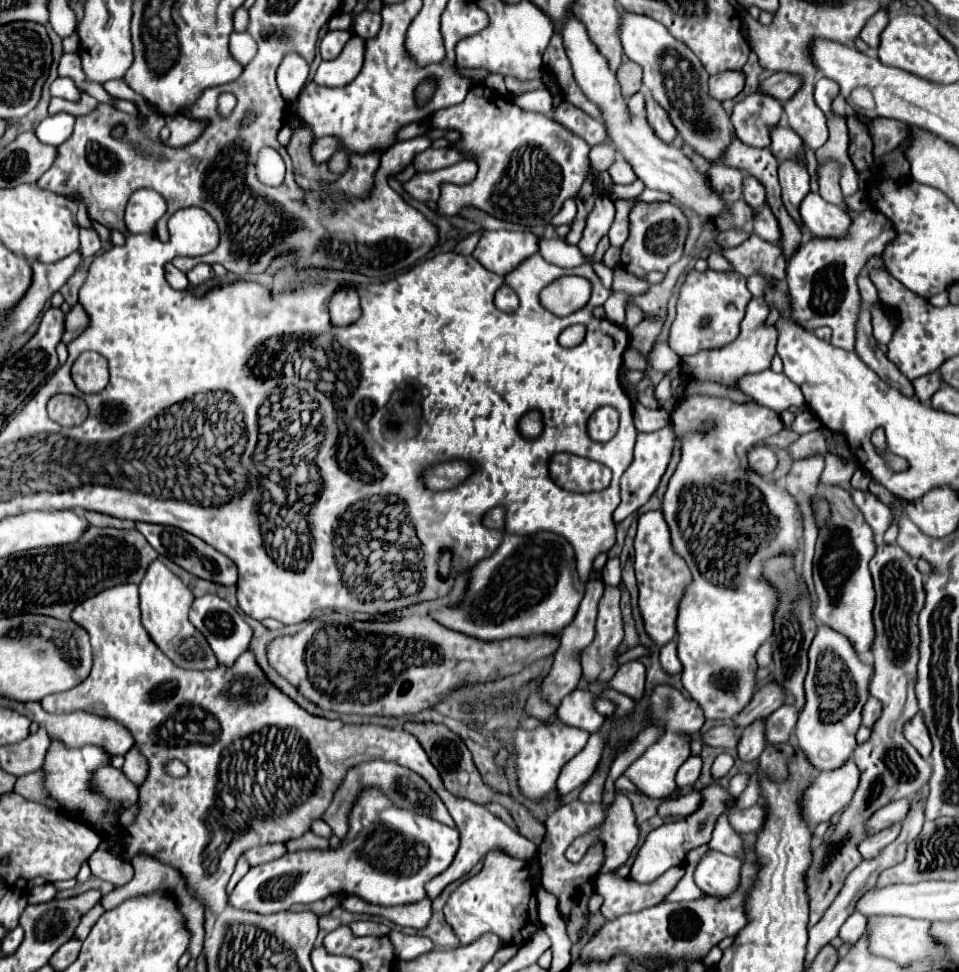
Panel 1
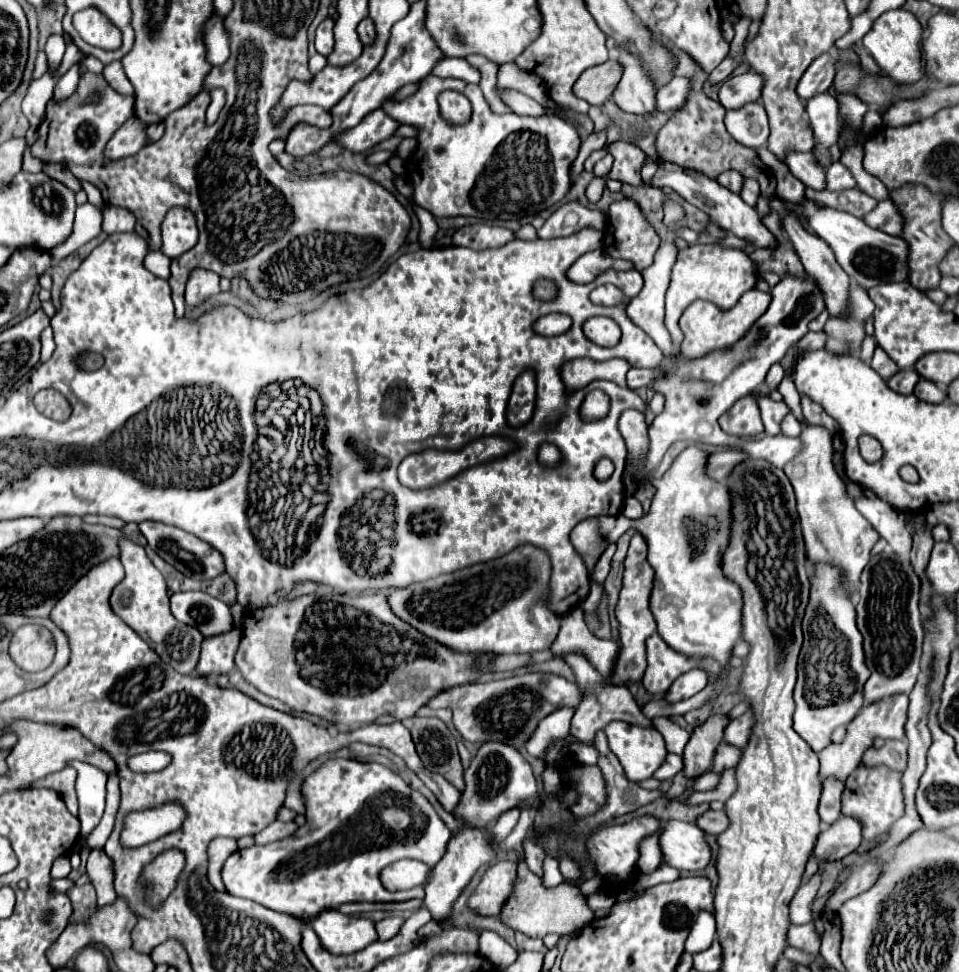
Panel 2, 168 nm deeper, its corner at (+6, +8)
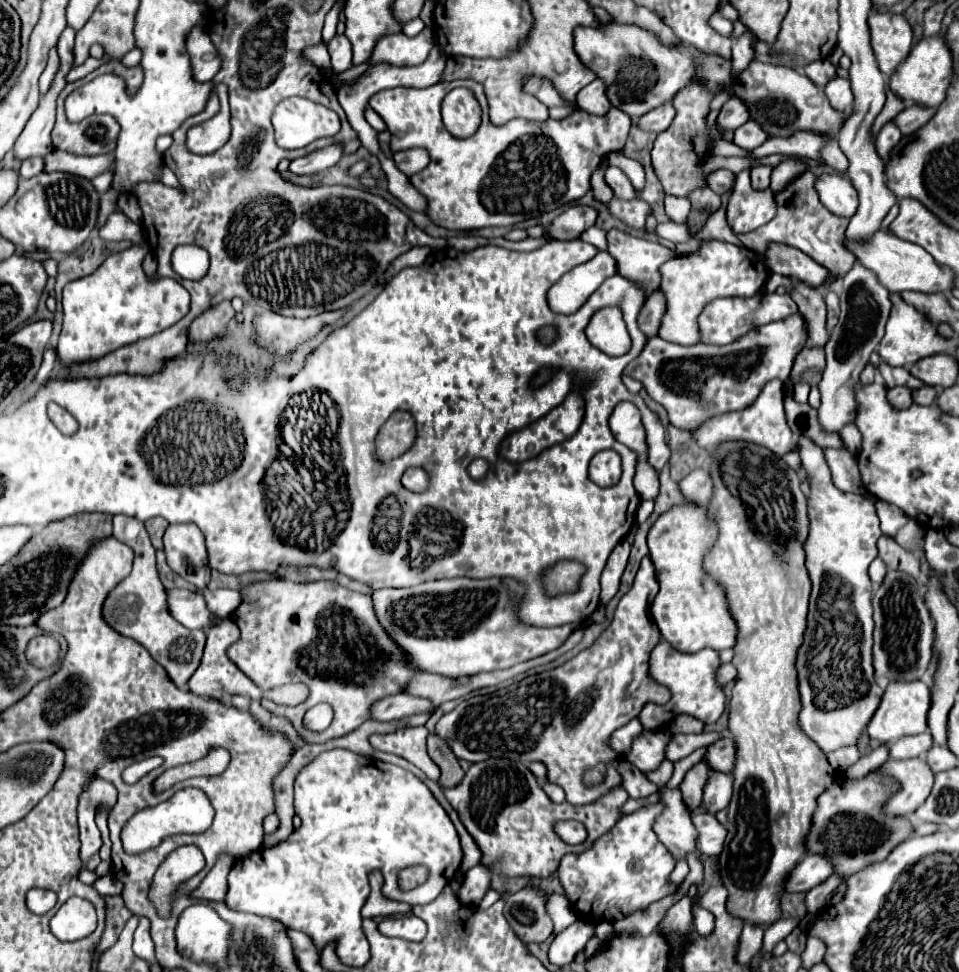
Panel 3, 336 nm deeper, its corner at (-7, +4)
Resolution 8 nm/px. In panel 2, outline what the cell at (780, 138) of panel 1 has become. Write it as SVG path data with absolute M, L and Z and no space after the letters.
M789 152L785 164L793 172L793 176L797 176L805 186L815 190L825 188L825 170L815 164L811 152Z

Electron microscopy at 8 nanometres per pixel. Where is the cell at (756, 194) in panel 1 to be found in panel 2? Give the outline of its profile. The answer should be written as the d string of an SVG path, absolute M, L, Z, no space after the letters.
M727 170L727 172L719 174L717 180L719 180L719 184L723 184L725 188L729 188L733 192L741 192L741 188L743 188L743 176L735 170Z

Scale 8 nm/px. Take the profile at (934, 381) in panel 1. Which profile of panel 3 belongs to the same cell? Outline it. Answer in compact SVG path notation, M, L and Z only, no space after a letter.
M898 386L898 388L890 388L888 390L888 402L892 402L892 406L896 406L896 410L904 410L908 406L912 406L912 390Z

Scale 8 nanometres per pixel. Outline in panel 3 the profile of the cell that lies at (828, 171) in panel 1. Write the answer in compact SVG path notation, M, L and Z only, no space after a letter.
M832 78L828 80L828 84L824 86L824 94L828 96L830 100L830 106L836 108L836 110L848 110L852 108L852 102L854 102L854 96L852 96L852 90L850 90L850 80L846 78Z

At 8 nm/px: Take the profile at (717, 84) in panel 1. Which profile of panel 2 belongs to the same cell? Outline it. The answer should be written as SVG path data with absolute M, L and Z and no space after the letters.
M675 78L671 84L667 84L667 88L663 86L661 90L657 90L659 112L677 110L683 104L683 98L687 98L689 88L691 88L691 84L687 78Z

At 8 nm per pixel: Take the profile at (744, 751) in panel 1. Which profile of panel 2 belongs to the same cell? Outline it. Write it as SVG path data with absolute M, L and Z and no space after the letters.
M721 744L715 752L715 762L713 762L713 770L715 772L723 772L725 768L733 768L739 762L739 756L743 754L743 750L739 746L727 746Z

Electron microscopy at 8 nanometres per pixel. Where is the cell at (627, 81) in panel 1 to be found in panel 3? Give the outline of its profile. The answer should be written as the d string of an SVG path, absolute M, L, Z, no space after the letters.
M596 78L592 84L588 84L584 90L580 90L580 94L576 96L576 104L580 110L584 110L588 114L596 114L596 116L606 114L610 110L610 102L606 98L604 82L600 78Z

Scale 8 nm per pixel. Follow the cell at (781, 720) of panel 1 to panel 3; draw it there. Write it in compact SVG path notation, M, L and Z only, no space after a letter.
M730 736L714 742L706 754L704 754L704 760L708 764L710 770L714 772L730 772L734 768L734 762L736 762L736 746L734 746L734 740Z

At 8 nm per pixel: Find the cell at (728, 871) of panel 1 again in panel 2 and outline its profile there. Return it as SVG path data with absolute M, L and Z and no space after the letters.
M671 820L663 826L661 850L665 864L671 864L679 870L703 870L713 852L705 840L705 832L695 824Z

